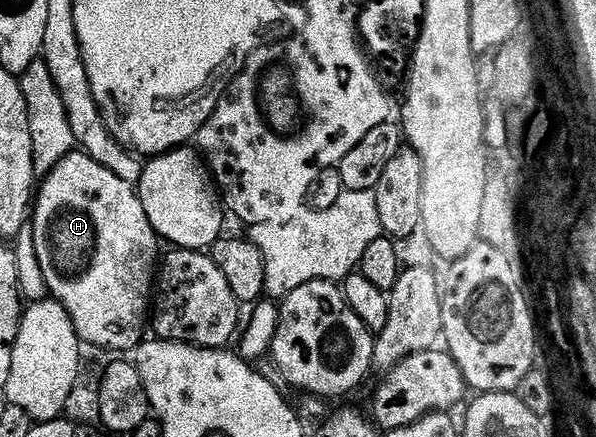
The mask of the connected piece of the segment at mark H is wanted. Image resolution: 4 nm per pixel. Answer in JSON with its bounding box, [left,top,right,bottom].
[29,149,161,352]

